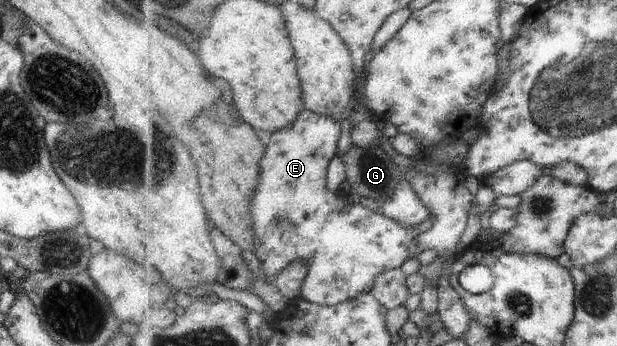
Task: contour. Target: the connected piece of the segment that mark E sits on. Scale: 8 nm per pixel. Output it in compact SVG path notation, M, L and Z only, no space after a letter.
M305 109L300 112L300 116L298 116L298 119L292 126L265 136L266 155L262 158L262 163L260 164L262 174L260 174L260 182L258 182L258 188L256 188L256 194L254 194L254 198L252 198L252 206L250 206L252 224L254 224L254 228L250 228L250 230L254 230L254 236L256 236L256 242L254 242L254 244L256 244L256 250L254 250L254 254L258 262L260 262L262 277L268 280L274 279L274 274L279 275L289 267L290 264L294 264L294 262L306 262L304 298L310 300L310 302L318 302L320 305L338 305L346 300L353 300L366 292L370 292L374 289L378 276L382 276L382 274L388 272L388 270L401 269L410 258L416 258L416 256L421 253L415 238L410 238L407 228L398 224L396 220L392 220L380 212L373 212L362 206L362 204L352 204L351 201L348 202L348 200L344 200L342 196L338 196L338 192L330 191L326 188L328 166L330 166L330 160L336 156L338 151L338 140L340 140L340 132L342 132L342 130L340 130L340 128L342 128L340 123L338 120L333 120L330 116L321 116L320 114L315 114Z

